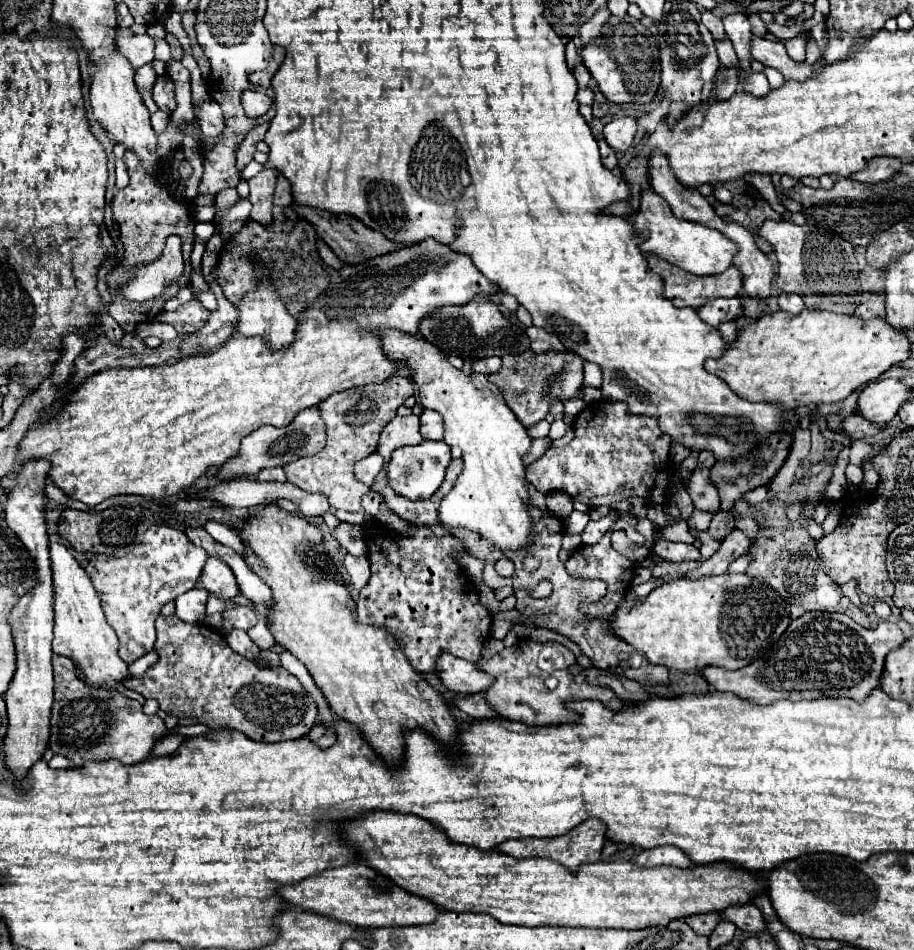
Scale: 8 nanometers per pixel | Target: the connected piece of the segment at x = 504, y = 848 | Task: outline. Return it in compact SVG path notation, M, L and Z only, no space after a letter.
M597 818L585 820L583 824L579 824L577 828L569 830L563 836L555 836L555 838L521 838L521 840L507 840L503 844L497 846L497 852L505 852L507 856L513 858L551 858L557 860L559 864L565 864L565 868L569 868L571 872L577 872L577 868L581 864L589 864L589 862L599 862L601 858L601 850L605 844L605 824Z

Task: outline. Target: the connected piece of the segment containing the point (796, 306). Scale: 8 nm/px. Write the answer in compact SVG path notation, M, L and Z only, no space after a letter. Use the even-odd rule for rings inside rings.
M781 294L779 296L779 308L785 310L785 312L791 312L791 314L799 314L805 310L805 304L803 304L803 298L801 296L793 296L793 294Z

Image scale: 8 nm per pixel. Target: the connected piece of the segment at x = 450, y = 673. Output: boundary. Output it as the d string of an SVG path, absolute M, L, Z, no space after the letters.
M443 652L443 656L439 656L435 670L437 670L437 676L441 678L443 686L457 694L485 692L493 682L493 676L477 670L477 666L473 662L455 658L453 654L445 654L445 652Z

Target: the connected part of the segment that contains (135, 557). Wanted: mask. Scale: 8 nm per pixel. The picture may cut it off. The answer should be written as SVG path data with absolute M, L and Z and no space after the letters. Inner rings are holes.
M151 526L145 532L143 542L137 544L137 548L127 556L97 558L87 564L85 572L91 580L97 580L101 608L121 642L119 656L125 664L131 664L153 650L155 618L167 602L195 588L207 558L207 552L191 544L185 532L169 526Z

